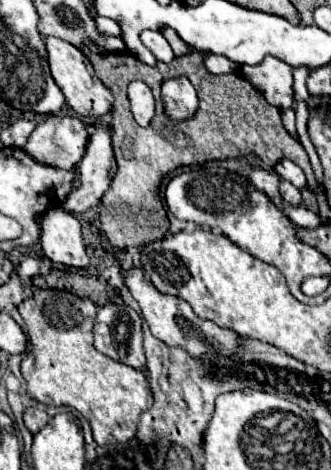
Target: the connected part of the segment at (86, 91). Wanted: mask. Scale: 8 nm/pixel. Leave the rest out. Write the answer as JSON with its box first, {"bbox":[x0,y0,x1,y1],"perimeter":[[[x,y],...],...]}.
{"bbox":[45,36,111,120],"perimeter":[[[47,36],[45,44],[47,44],[47,52],[49,52],[51,76],[57,82],[57,86],[61,88],[61,92],[65,94],[65,100],[71,106],[71,110],[85,120],[93,120],[93,118],[99,118],[99,116],[111,112],[111,90],[93,78],[93,74],[89,72],[89,66],[87,66],[89,64],[87,56],[77,46],[69,44],[61,38],[55,38],[55,36]]]}

